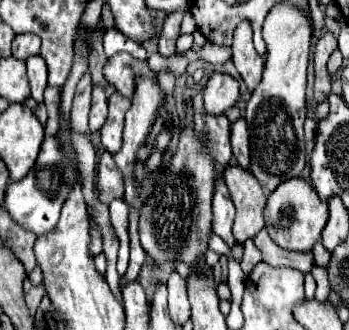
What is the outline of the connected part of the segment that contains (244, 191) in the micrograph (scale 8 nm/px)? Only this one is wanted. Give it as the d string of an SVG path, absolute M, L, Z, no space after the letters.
M227 166L225 182L231 192L233 204L237 208L235 222L233 222L233 236L237 242L245 242L253 238L263 226L263 206L265 206L265 192L263 186L255 180L255 176L239 166Z

